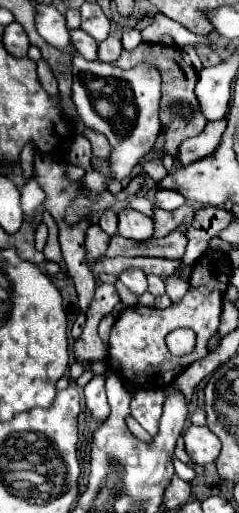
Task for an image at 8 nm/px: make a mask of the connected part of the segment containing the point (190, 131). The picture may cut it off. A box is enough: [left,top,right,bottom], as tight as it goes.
[111,43,207,159]

